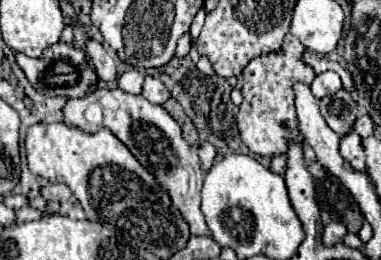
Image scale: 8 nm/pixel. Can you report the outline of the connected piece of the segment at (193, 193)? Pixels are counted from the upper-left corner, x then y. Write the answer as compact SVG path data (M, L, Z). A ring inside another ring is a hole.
M94 89L84 99L68 99L62 109L64 123L80 127L88 133L96 133L102 127L108 127L146 167L162 187L162 191L172 199L172 205L180 211L182 219L190 225L190 233L198 237L210 237L204 215L200 211L200 189L204 181L204 171L200 169L200 159L190 143L182 137L182 127L170 117L170 113L152 105L142 95L130 95L122 89Z

